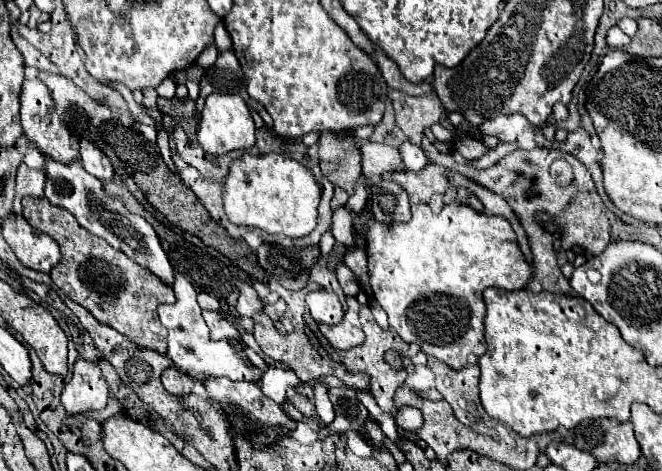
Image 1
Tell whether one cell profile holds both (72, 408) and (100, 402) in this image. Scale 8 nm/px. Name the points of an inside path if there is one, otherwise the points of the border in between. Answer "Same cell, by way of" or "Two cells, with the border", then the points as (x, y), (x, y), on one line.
Same cell, by way of (86, 399)

